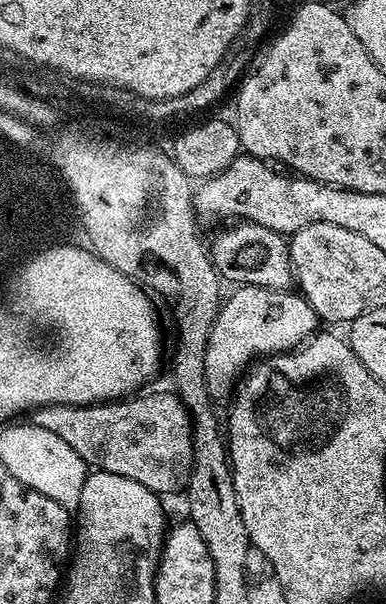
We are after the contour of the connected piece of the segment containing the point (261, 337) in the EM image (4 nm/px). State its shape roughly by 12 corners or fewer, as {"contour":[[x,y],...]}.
{"contour":[[243,285],[204,353],[211,402],[320,329],[298,291]]}

